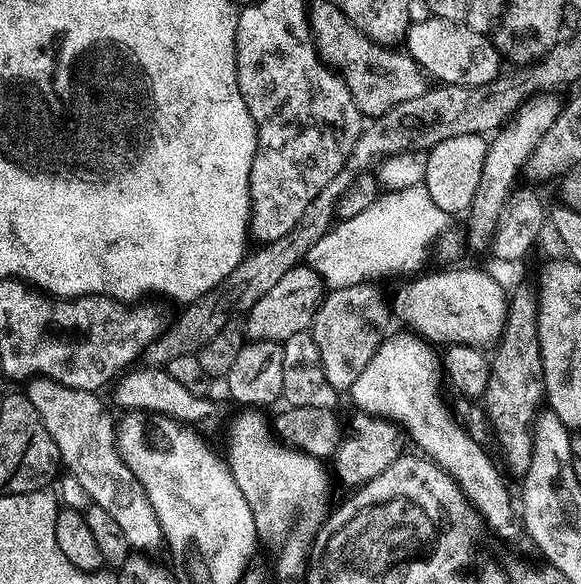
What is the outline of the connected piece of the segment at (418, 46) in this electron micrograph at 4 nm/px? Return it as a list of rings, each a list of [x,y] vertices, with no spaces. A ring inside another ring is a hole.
[[[429,17],[426,23],[410,22],[409,30],[413,35],[406,31],[403,40],[405,47],[413,43],[413,50],[408,54],[432,78],[434,75],[438,84],[450,87],[482,87],[497,79],[501,71],[501,55],[493,48],[488,34],[481,34],[450,19],[436,17]]]

